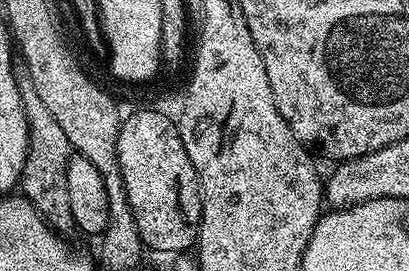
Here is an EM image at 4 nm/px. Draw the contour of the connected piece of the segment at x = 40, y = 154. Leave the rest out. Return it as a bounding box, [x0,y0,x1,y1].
[16,73,74,233]

